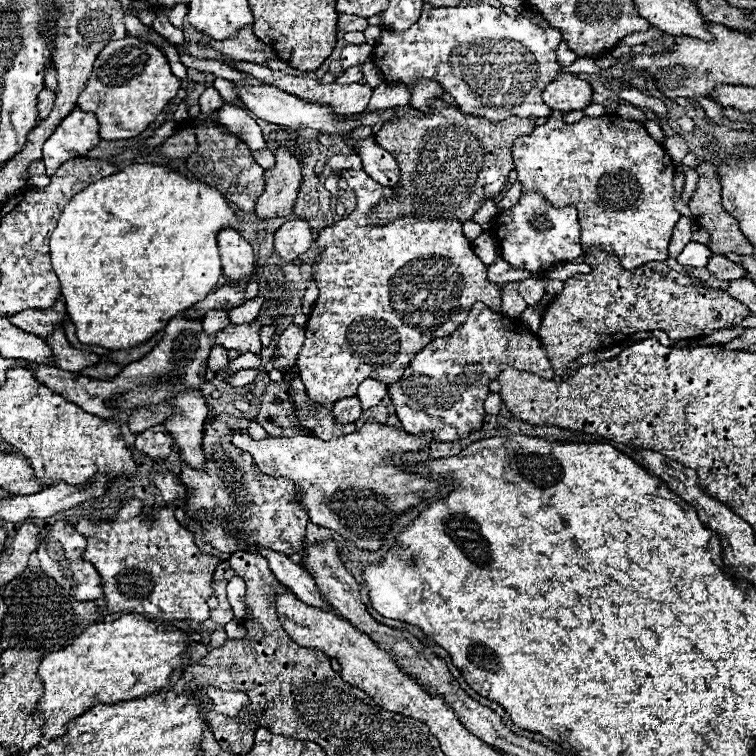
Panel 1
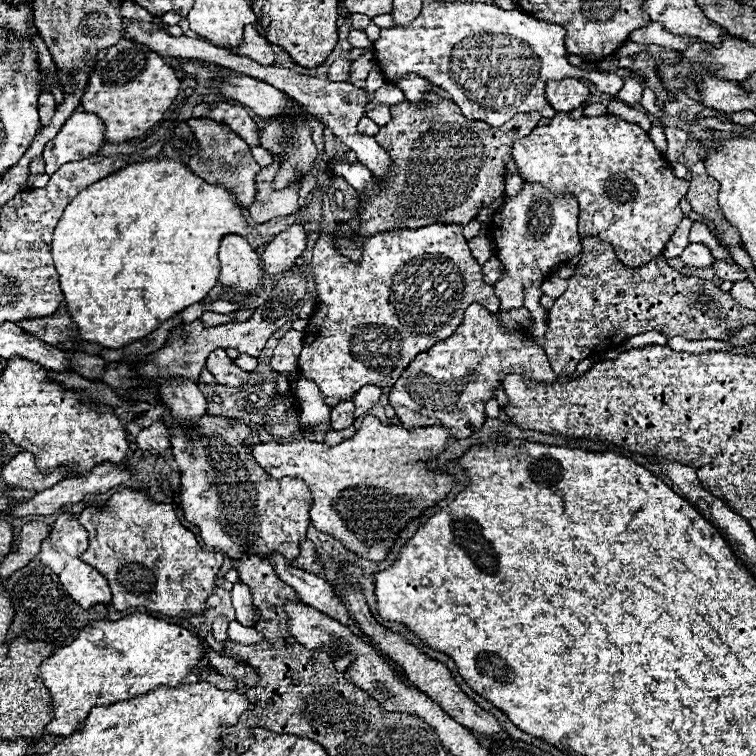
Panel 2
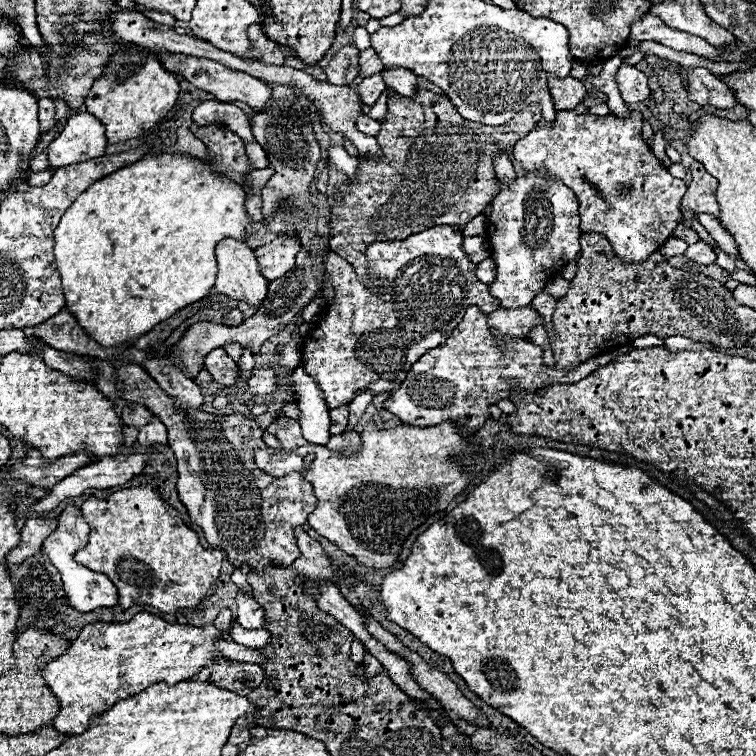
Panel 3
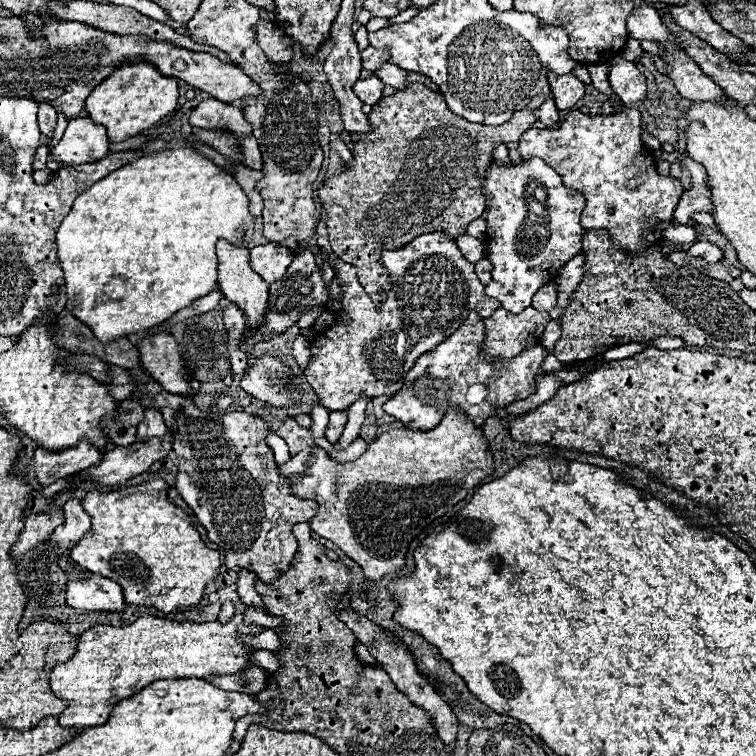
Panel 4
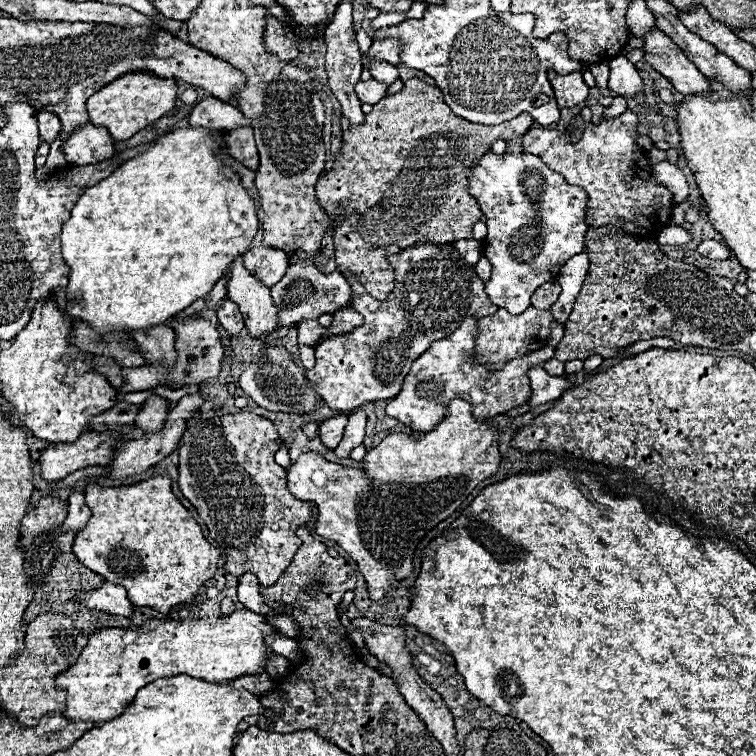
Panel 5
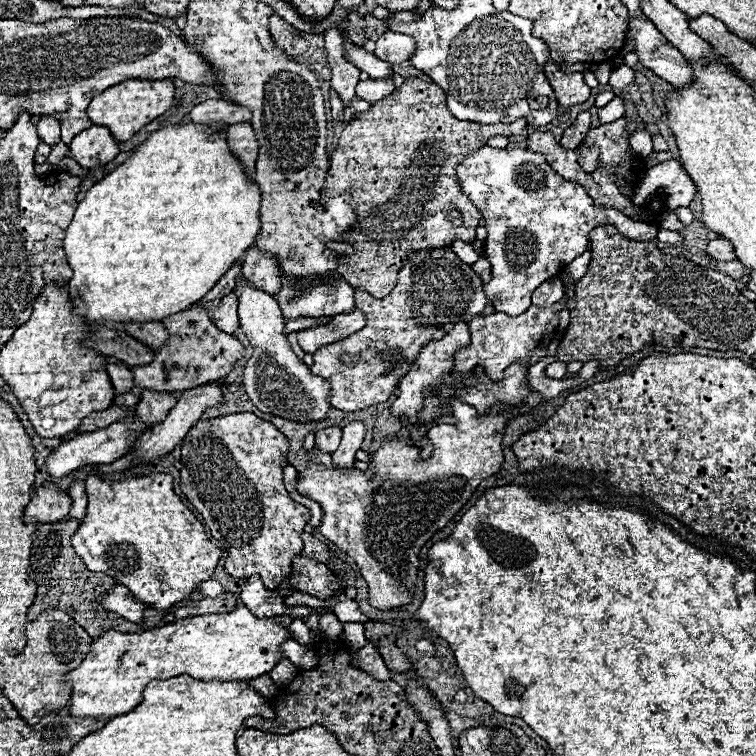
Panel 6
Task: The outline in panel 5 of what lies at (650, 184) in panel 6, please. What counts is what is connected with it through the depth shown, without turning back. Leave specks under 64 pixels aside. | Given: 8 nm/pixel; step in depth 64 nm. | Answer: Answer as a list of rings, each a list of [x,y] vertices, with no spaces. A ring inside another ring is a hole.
[[[660,162],[658,166],[652,166],[654,180],[660,184],[666,184],[674,192],[674,204],[680,204],[688,198],[688,184],[678,166],[670,166],[668,162]]]

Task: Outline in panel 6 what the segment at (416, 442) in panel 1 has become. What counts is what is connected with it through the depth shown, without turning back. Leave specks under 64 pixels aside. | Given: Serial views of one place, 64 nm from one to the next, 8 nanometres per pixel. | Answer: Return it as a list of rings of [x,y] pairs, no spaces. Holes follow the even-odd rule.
[[[454,400],[452,402],[452,418],[456,424],[436,424],[428,430],[428,442],[432,444],[432,456],[422,460],[420,448],[410,446],[400,438],[392,438],[390,442],[382,444],[370,458],[368,470],[340,470],[334,466],[324,466],[312,460],[306,460],[306,468],[296,476],[296,490],[300,496],[316,500],[322,506],[322,522],[318,532],[328,538],[330,542],[338,544],[354,562],[360,566],[364,580],[368,582],[370,594],[368,600],[374,608],[388,610],[394,606],[402,606],[412,602],[412,586],[416,586],[418,574],[418,552],[434,532],[444,528],[452,516],[470,500],[476,486],[486,480],[488,476],[496,474],[502,466],[502,436],[506,422],[510,416],[516,416],[516,408],[498,410],[494,408],[490,414],[478,416],[474,406]]]

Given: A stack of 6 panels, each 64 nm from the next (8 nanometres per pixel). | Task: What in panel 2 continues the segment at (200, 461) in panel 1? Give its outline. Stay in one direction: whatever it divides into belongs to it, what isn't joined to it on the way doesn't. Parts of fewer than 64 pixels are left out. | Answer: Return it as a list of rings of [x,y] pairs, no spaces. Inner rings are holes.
[[[166,380],[162,384],[162,402],[170,408],[172,420],[178,426],[194,428],[206,414],[206,398],[198,384],[188,380]]]

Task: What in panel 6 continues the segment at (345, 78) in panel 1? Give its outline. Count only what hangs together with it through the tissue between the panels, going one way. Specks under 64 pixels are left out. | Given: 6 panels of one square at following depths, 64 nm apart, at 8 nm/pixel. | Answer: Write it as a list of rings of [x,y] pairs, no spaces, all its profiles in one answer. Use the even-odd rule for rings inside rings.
[[[384,32],[376,40],[374,54],[380,60],[386,60],[390,64],[400,64],[400,62],[410,58],[414,48],[416,48],[416,44],[410,36],[404,36],[404,34],[398,34],[398,32]]]

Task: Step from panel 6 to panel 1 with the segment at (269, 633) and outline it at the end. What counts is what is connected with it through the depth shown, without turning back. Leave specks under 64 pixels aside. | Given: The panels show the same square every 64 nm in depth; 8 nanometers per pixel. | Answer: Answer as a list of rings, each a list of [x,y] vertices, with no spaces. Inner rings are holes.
[[[134,614],[88,626],[72,646],[46,654],[38,666],[38,678],[44,682],[44,696],[36,706],[36,714],[46,722],[42,736],[48,740],[62,736],[70,720],[96,704],[116,704],[172,688],[190,658],[188,644],[182,630],[164,630],[162,624]]]

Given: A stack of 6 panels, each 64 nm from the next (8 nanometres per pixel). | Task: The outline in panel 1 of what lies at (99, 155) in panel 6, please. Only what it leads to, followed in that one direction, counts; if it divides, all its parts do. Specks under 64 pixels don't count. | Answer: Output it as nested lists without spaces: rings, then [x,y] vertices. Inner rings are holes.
[[[78,108],[72,110],[44,142],[42,162],[46,164],[46,174],[54,176],[60,164],[70,158],[84,156],[88,150],[92,150],[100,142],[98,128],[98,120],[92,112]]]

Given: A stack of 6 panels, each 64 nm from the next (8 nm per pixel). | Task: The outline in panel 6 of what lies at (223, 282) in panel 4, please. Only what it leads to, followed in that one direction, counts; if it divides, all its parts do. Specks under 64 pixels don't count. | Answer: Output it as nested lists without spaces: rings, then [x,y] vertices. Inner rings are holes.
[[[238,276],[234,292],[238,296],[238,314],[242,330],[254,346],[254,354],[246,362],[242,376],[242,386],[254,406],[258,406],[262,412],[290,418],[294,422],[326,418],[326,412],[332,408],[328,400],[330,384],[326,384],[326,380],[318,376],[312,376],[310,368],[292,352],[284,334],[284,318],[274,296],[254,288],[244,276]]]

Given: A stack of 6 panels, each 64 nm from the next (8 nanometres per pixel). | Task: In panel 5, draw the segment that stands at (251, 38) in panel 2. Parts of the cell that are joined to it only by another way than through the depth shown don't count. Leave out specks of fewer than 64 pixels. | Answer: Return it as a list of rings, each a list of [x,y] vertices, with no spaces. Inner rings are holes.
[[[266,18],[266,28],[264,28],[264,46],[266,52],[274,54],[278,60],[294,60],[300,50],[302,50],[302,42],[300,38],[292,32],[290,26],[282,24],[278,18]]]

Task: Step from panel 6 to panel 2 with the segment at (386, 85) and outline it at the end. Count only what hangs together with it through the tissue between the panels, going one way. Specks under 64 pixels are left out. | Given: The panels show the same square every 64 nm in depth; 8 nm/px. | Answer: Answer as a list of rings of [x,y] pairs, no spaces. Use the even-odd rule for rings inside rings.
[[[370,70],[368,78],[366,78],[366,92],[368,92],[368,98],[372,100],[374,92],[384,84],[384,76],[380,70]]]

